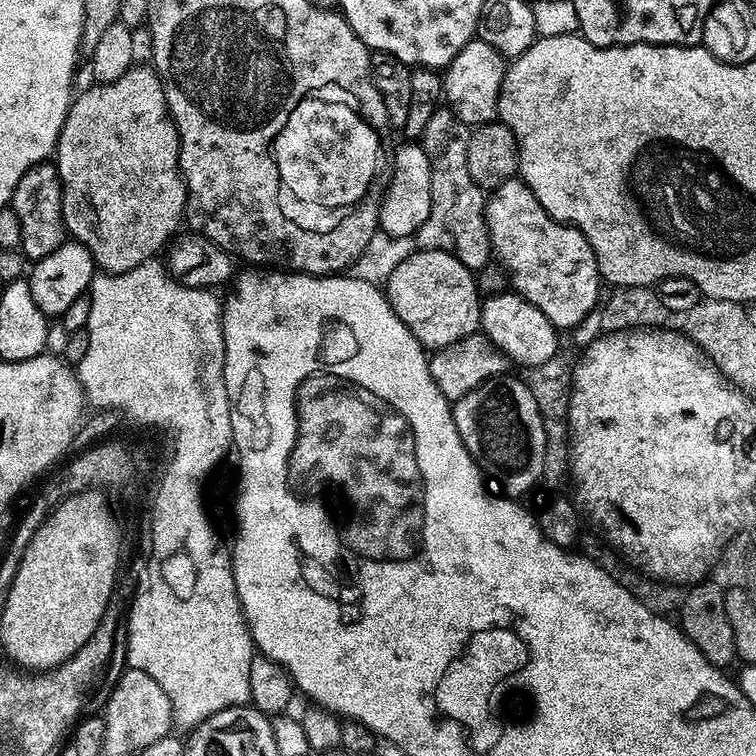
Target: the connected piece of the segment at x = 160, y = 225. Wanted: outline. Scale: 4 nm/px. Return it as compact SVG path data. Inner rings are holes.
M134 66L130 70L126 70L126 74L122 74L122 78L118 78L118 82L93 83L91 87L86 89L81 96L79 93L68 108L66 122L62 126L60 137L56 143L54 165L62 186L62 214L67 235L75 243L86 246L92 251L92 258L96 261L96 267L101 273L115 274L134 270L134 266L153 259L159 253L156 251L175 234L176 227L184 220L184 203L188 197L188 191L184 189L184 175L180 172L178 130L172 120L172 115L168 113L166 94L162 90L160 75L157 74L156 69L151 66Z

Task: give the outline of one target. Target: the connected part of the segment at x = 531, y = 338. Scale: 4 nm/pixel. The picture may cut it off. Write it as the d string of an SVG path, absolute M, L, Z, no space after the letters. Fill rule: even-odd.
M515 290L500 291L489 295L483 301L480 309L480 328L484 335L492 339L494 346L498 346L515 365L529 364L528 368L533 370L558 356L558 330L550 322L550 318L546 318L546 314L538 310L538 306L531 304Z

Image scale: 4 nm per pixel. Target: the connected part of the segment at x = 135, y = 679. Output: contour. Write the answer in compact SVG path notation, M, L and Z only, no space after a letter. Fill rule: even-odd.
M125 667L117 684L111 685L103 718L106 722L108 741L117 740L122 747L129 750L144 748L148 744L158 742L173 731L172 724L174 725L172 703L166 690L162 690L162 686L158 686L158 682L150 678L150 674L130 667Z

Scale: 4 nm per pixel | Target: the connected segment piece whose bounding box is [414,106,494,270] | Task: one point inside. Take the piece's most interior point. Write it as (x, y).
(457, 223)

